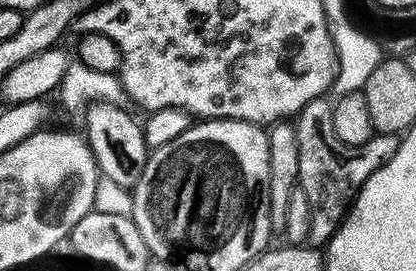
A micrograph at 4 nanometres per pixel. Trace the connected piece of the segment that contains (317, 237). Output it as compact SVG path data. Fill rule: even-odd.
M323 96L312 100L296 116L298 147L300 148L300 172L298 186L308 196L310 205L309 245L325 247L330 237L338 231L338 225L346 217L350 203L358 197L358 190L389 161L398 151L399 135L375 133L368 144L353 146L344 144L332 128L333 101Z

